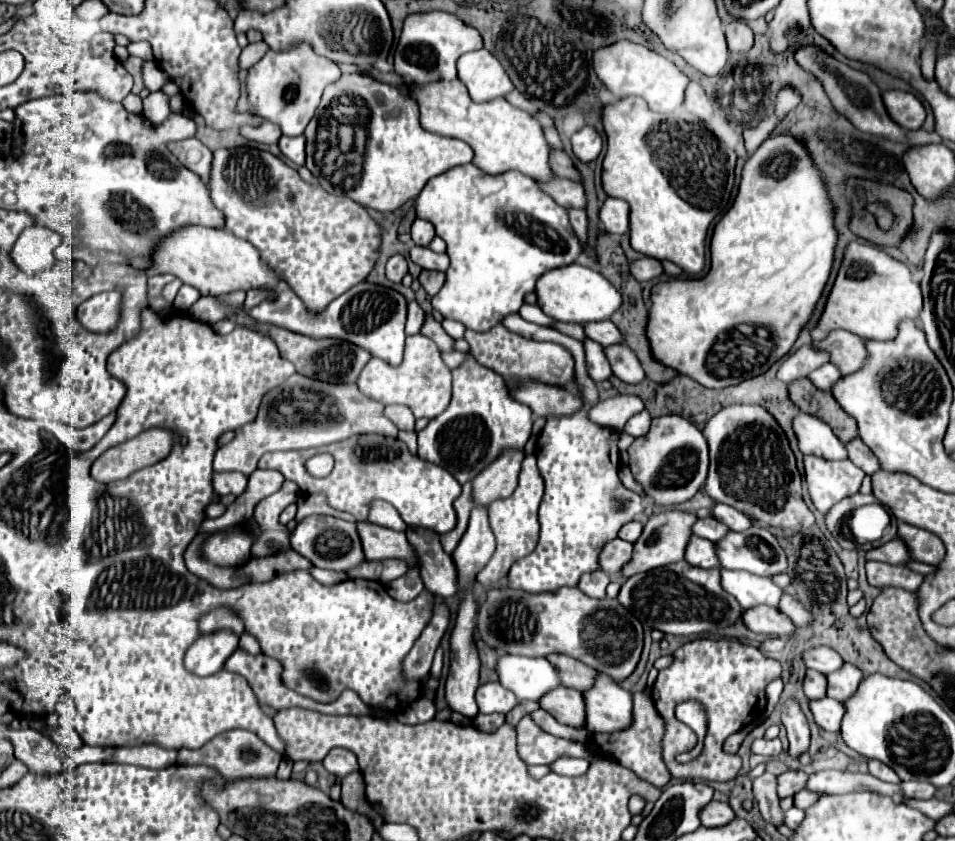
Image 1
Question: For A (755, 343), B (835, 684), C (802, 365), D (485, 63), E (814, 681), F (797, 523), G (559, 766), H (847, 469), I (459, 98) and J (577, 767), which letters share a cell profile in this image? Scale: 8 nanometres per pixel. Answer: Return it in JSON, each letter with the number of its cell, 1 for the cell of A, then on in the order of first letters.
{"A":1,"B":2,"C":3,"D":4,"E":5,"F":6,"G":7,"H":8,"I":9,"J":7}

